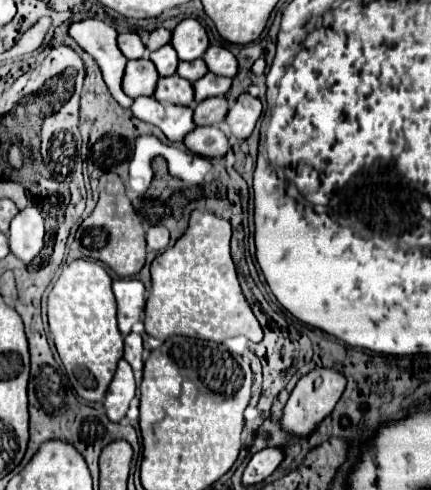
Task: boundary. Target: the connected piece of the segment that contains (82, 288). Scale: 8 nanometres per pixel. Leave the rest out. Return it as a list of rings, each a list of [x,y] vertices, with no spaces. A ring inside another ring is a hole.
[[[77,259],[63,267],[63,271],[47,299],[47,319],[49,319],[49,331],[53,337],[53,343],[65,365],[67,377],[73,385],[73,389],[85,401],[101,401],[101,397],[105,397],[107,387],[113,379],[113,373],[117,369],[117,361],[123,357],[123,335],[117,331],[115,313],[117,313],[117,305],[115,305],[113,291],[111,291],[111,277],[99,263],[87,261],[87,259]]]

